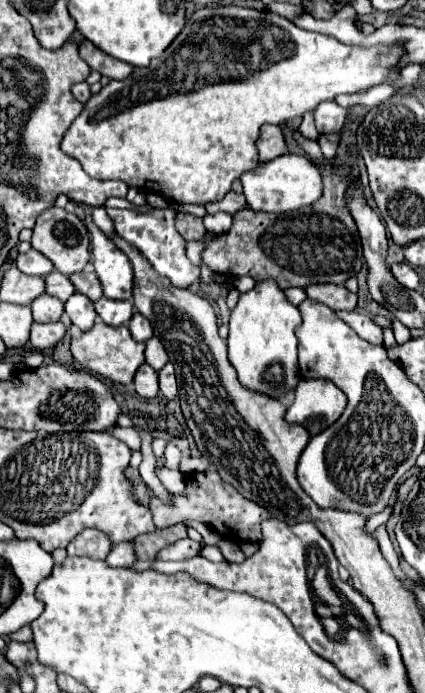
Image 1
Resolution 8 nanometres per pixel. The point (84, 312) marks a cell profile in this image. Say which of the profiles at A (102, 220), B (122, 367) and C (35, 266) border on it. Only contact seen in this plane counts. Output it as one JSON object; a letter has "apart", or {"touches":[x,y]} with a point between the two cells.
{"A":"apart","B":{"touches":[91,326]},"C":"apart"}

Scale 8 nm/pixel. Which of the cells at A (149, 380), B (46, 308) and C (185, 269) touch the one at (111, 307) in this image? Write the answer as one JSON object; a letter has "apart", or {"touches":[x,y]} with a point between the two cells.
{"A":"apart","B":"apart","C":"apart"}

